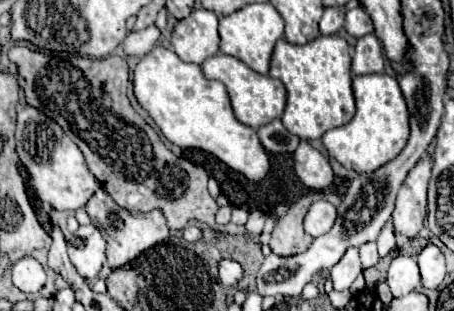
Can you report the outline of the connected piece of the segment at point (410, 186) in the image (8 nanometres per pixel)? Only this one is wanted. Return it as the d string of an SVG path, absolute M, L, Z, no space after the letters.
M425 155L417 167L407 175L395 203L395 211L391 215L393 231L397 237L415 239L423 229L423 221L427 215L427 183L431 177L431 157Z

